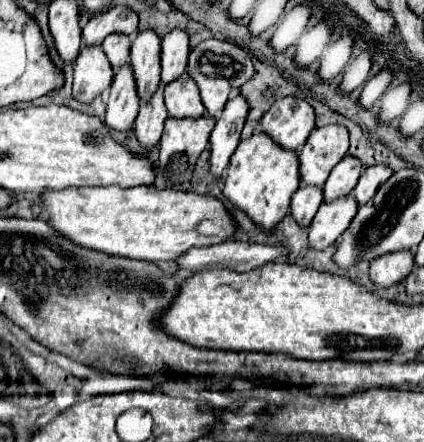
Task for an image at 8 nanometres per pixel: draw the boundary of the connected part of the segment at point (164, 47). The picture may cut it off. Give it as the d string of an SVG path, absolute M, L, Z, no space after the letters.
M173 29L161 43L161 83L171 83L185 73L189 39L181 29Z

